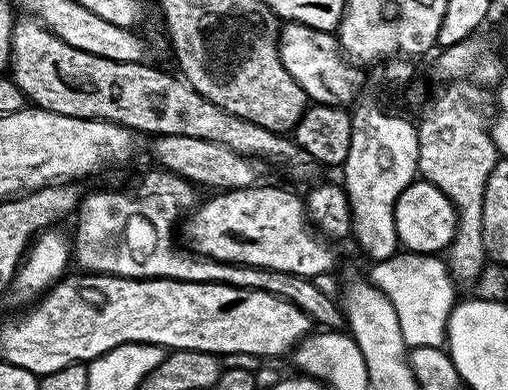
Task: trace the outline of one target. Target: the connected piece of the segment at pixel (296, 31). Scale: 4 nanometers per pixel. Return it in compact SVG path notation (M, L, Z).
M285 22L278 31L278 46L282 65L286 65L290 77L302 85L313 104L348 105L361 94L364 75L360 71L363 70L349 62L333 32L315 31L301 23Z

